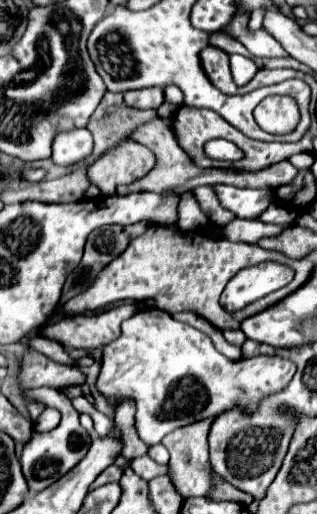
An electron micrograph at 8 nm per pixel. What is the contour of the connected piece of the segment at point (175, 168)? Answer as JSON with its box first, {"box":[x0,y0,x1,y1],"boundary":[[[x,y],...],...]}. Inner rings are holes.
{"box":[117,118,200,195],"boundary":[[[154,118],[154,120],[146,122],[146,124],[142,124],[142,126],[138,126],[130,134],[130,138],[134,142],[140,142],[140,144],[148,146],[156,154],[158,162],[156,162],[154,170],[150,174],[146,174],[144,178],[140,178],[140,180],[136,180],[132,184],[118,186],[117,194],[125,195],[143,191],[158,192],[158,194],[184,194],[186,190],[196,186],[196,182],[192,182],[192,178],[196,178],[196,172],[200,172],[200,168],[194,166],[194,162],[188,158],[188,154],[184,154],[184,150],[178,146],[178,142],[174,138],[174,132],[170,130],[170,126],[162,118]]]}

